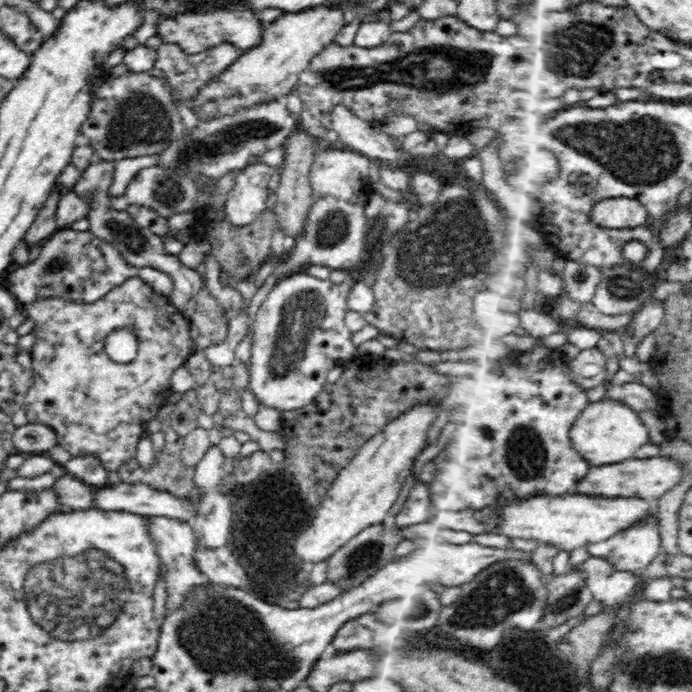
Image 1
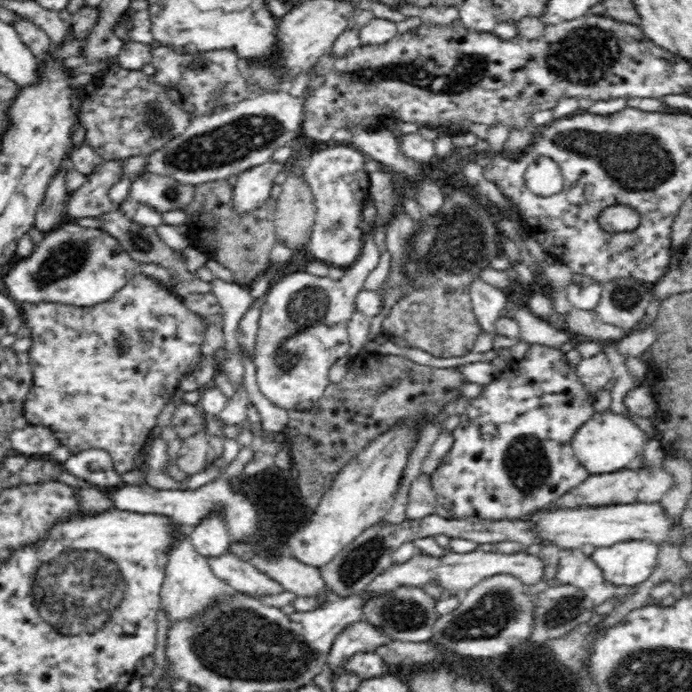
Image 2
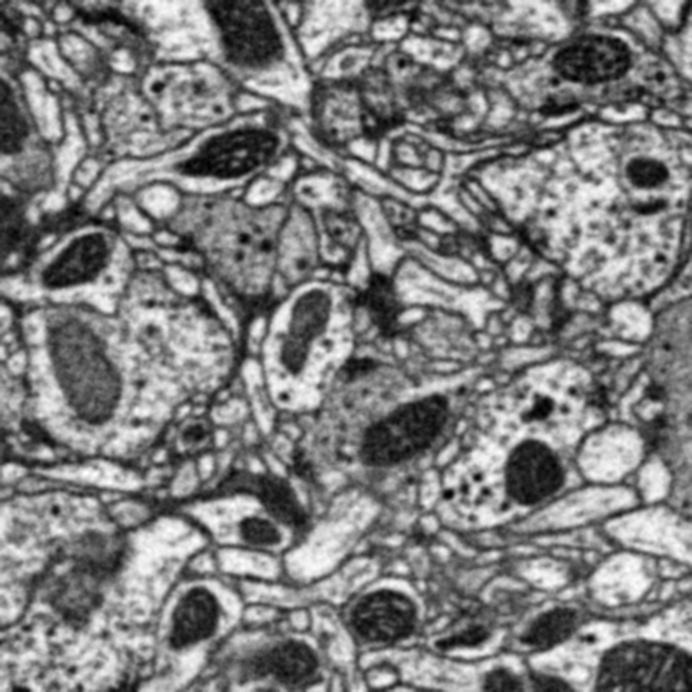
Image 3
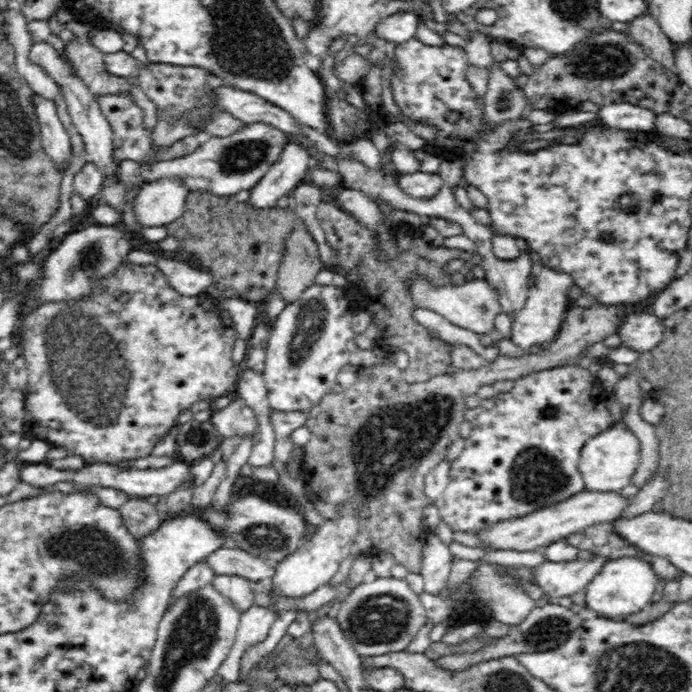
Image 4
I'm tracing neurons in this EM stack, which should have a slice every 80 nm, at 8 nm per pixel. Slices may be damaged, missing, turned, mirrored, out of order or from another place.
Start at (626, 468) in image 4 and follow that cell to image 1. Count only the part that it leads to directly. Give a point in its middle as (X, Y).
(606, 432)

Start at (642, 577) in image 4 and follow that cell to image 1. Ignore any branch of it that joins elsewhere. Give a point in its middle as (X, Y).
(631, 551)

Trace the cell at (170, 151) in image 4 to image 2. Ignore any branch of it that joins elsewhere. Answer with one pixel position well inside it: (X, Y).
(126, 115)

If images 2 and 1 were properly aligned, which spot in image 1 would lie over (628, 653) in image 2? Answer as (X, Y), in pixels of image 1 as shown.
(629, 649)

